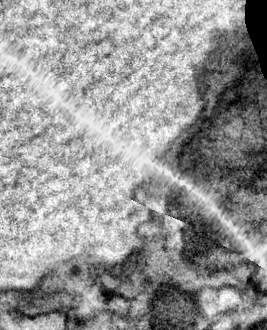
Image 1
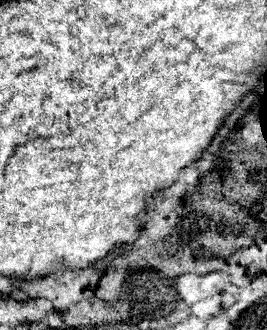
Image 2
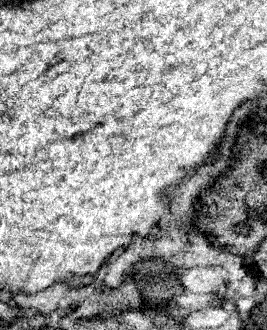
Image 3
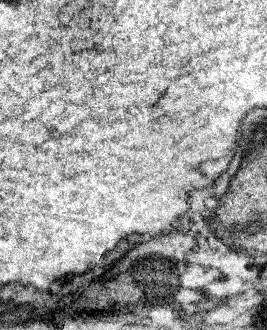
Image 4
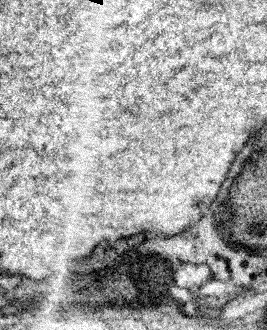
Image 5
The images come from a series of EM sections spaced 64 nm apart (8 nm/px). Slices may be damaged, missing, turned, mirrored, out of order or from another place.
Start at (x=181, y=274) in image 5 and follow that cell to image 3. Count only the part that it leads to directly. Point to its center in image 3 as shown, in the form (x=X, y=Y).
(x=197, y=280)

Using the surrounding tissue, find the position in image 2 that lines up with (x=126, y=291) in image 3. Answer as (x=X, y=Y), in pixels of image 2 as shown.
(x=115, y=300)

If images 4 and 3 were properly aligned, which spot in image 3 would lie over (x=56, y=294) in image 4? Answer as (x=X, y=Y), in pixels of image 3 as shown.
(x=57, y=294)

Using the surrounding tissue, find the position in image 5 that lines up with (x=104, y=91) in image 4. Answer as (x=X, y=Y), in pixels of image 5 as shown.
(x=108, y=79)

